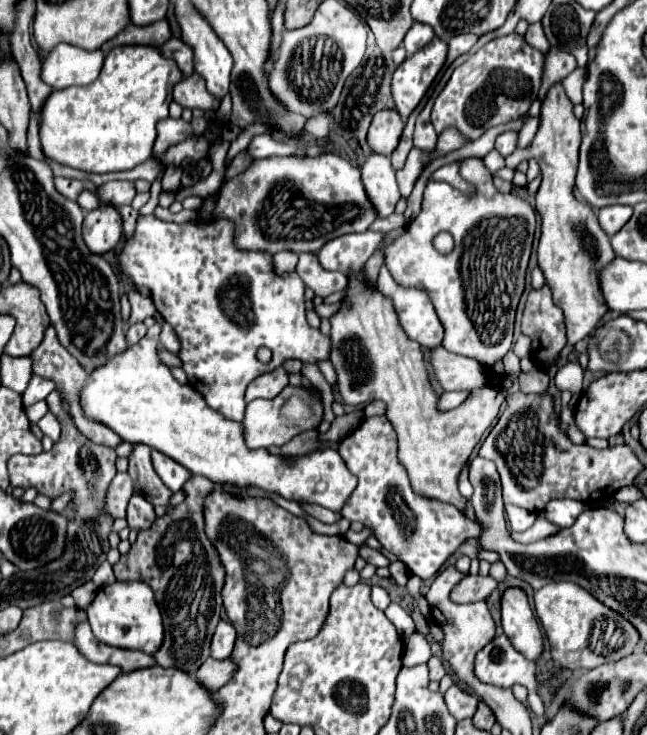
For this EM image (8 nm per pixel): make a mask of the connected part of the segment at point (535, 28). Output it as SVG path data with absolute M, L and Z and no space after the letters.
M539 21L539 23L529 25L529 29L527 29L527 33L523 35L523 39L525 39L525 41L531 45L531 47L539 49L541 53L545 53L545 51L549 49L549 41L547 41L547 37L545 37L545 33L543 33L541 21Z

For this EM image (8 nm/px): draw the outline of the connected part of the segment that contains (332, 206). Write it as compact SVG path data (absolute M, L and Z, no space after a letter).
M289 155L289 157L265 157L253 159L251 165L231 177L225 179L219 193L215 195L215 219L229 219L235 225L235 247L245 251L263 251L275 255L279 251L295 251L295 253L317 253L327 241L341 237L345 233L363 233L377 219L373 205L367 199L365 187L361 183L359 169L351 165L347 159L339 155Z

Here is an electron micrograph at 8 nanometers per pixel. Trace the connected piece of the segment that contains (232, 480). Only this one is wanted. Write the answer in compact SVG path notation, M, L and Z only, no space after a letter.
M155 313L155 325L147 331L147 335L139 343L127 347L125 353L115 355L113 359L109 359L109 363L99 365L89 375L89 381L85 383L85 387L81 389L81 395L79 395L83 415L87 419L93 419L93 421L109 427L123 441L133 443L133 445L137 445L137 443L149 445L151 449L157 449L159 453L181 463L191 473L209 477L213 483L237 485L241 489L245 489L247 485L255 485L255 487L261 487L265 491L279 493L285 499L303 501L303 503L317 503L325 509L339 513L341 507L345 505L345 501L349 499L349 495L357 487L357 477L351 475L351 471L347 469L341 455L335 449L327 449L321 453L315 451L311 455L285 459L285 457L271 455L267 449L257 449L257 451L247 449L245 439L243 439L243 425L229 421L229 419L221 417L217 411L213 411L211 407L207 407L201 393L197 389L193 389L191 385L181 385L173 377L171 369L159 359L157 345L159 345L161 323L163 323L163 317L159 313Z

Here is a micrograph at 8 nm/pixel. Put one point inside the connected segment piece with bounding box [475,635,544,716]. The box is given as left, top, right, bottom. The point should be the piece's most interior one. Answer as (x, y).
(498, 663)

